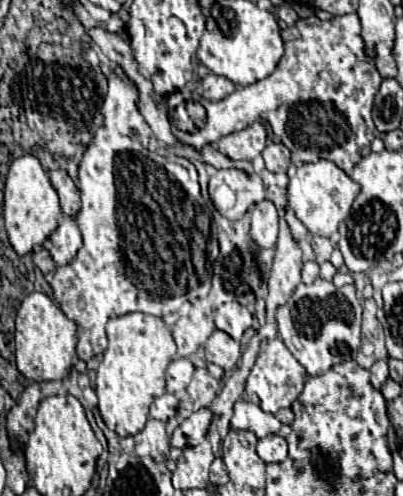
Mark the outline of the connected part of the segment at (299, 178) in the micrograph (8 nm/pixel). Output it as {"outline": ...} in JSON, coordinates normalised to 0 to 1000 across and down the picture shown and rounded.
{"outline":[[[792,323],[777,331],[752,331],[737,339],[732,355],[717,363],[712,395],[717,415],[727,419],[732,435],[752,448],[752,456],[787,472],[787,476],[821,476],[836,456],[866,431],[876,403],[891,395],[896,375],[876,367],[846,339],[836,339],[821,323]]]}

